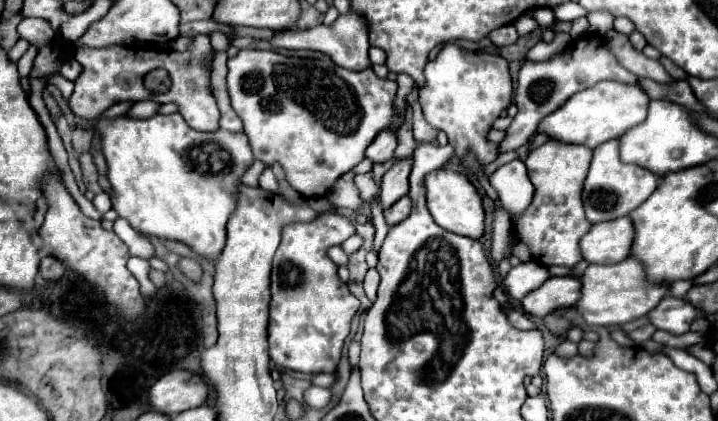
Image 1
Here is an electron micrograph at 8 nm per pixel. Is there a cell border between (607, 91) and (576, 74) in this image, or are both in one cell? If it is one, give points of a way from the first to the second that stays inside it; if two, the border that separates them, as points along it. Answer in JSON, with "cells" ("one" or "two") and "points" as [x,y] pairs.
{"cells":"two","points":[[537,132],[538,124],[546,116],[561,108],[576,92],[591,88],[598,84],[598,82],[603,81],[633,85],[637,83]]}

